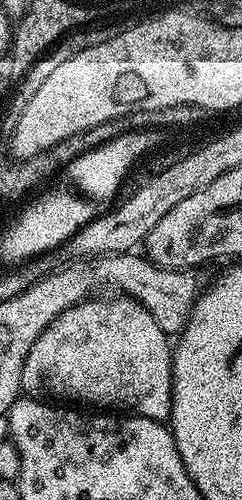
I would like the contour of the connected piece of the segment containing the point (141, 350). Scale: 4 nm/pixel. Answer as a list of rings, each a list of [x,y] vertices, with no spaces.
[[[93,301],[63,312],[35,340],[23,364],[22,391],[30,398],[60,400],[85,408],[122,406],[122,411],[138,418],[165,422],[173,406],[170,339],[155,316],[137,302]]]

